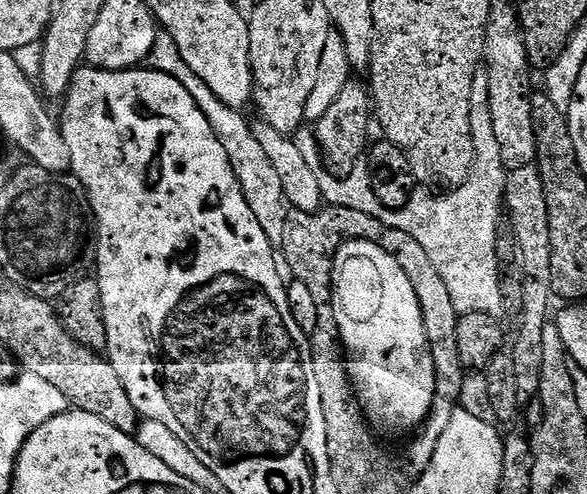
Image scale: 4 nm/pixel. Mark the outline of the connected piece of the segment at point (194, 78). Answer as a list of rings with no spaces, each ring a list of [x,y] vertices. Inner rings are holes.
[[[167,34],[157,35],[147,63],[155,71],[165,72],[174,78],[178,78],[178,82],[182,82],[182,86],[186,86],[186,90],[190,90],[190,94],[199,102],[200,108],[212,124],[212,129],[216,131],[220,141],[224,144],[224,149],[230,158],[232,167],[236,169],[236,177],[240,179],[242,190],[246,194],[246,198],[250,202],[262,230],[266,230],[266,234],[272,239],[273,245],[283,245],[288,238],[290,219],[290,205],[287,194],[283,190],[278,171],[274,168],[274,164],[270,162],[270,158],[266,156],[265,150],[262,150],[258,138],[255,137],[253,125],[248,125],[244,121],[243,115],[245,113],[231,108],[226,102],[222,102],[216,97],[214,90],[186,64],[172,36]]]

